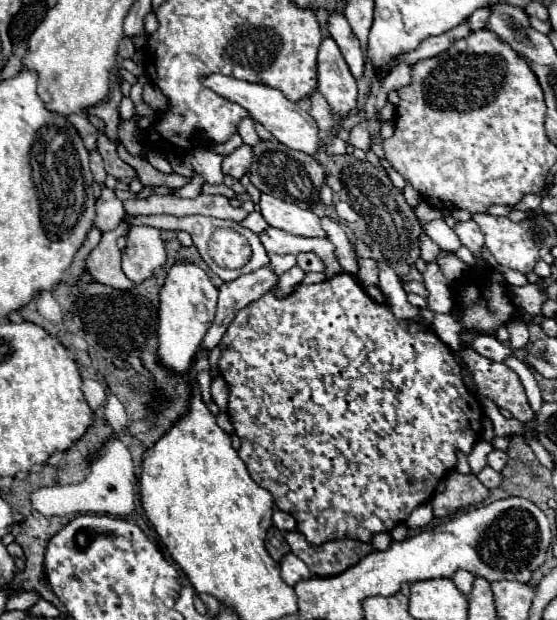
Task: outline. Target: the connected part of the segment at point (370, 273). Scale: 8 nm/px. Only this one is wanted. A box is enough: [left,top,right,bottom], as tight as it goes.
[358,259,379,287]

